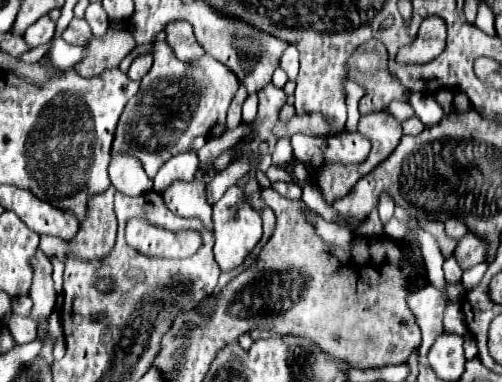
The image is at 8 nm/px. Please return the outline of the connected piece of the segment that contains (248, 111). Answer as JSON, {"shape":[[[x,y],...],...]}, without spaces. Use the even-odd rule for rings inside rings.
{"shape":[[[250,94],[242,107],[242,119],[244,123],[251,122],[257,113],[258,97],[257,94]]]}

